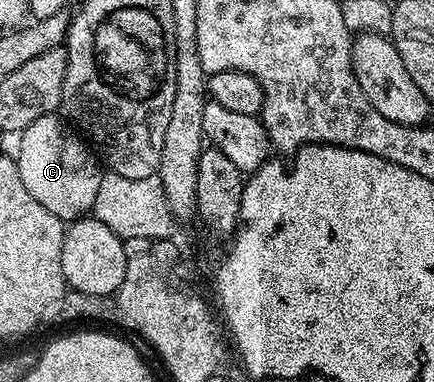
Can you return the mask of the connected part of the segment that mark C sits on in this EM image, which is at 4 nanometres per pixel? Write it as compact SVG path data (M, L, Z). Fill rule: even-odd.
M55 113L34 120L21 131L19 138L16 161L28 192L49 211L50 206L54 206L52 214L63 222L77 221L87 215L93 209L104 173L97 155L87 150L87 143L61 115Z

